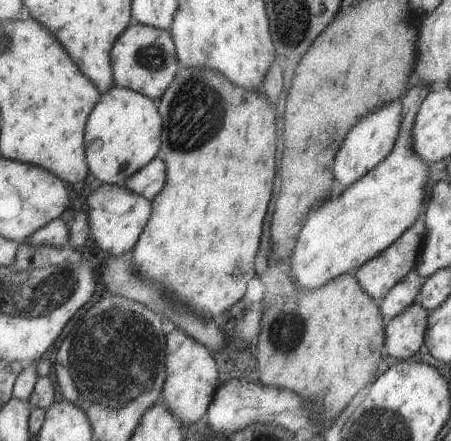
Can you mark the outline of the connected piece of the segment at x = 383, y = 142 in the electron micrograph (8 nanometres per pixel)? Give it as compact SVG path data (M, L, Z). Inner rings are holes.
M396 100L388 104L383 104L381 108L363 114L363 116L353 124L351 130L347 132L343 143L333 158L332 167L334 179L339 182L339 186L341 186L343 190L349 188L355 180L359 180L361 176L364 176L365 172L368 172L371 168L380 164L381 160L391 152L400 128L401 108L402 105Z

